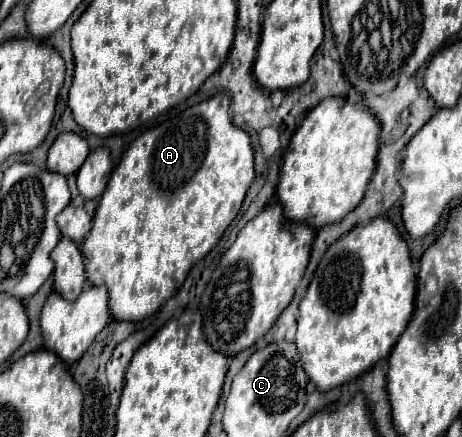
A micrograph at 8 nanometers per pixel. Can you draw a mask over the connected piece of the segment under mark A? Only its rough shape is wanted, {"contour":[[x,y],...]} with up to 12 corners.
{"contour":[[217,94],[123,154],[81,244],[151,316],[237,216],[249,134]]}

